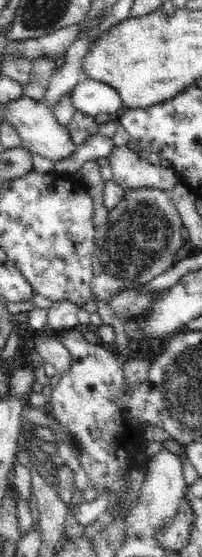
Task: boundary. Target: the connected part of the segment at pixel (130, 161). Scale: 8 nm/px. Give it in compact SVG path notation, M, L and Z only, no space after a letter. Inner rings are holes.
M126 146L116 147L108 157L113 172L114 183L124 190L160 189L172 191L180 179L172 168L164 168L149 163L147 158L137 155Z

